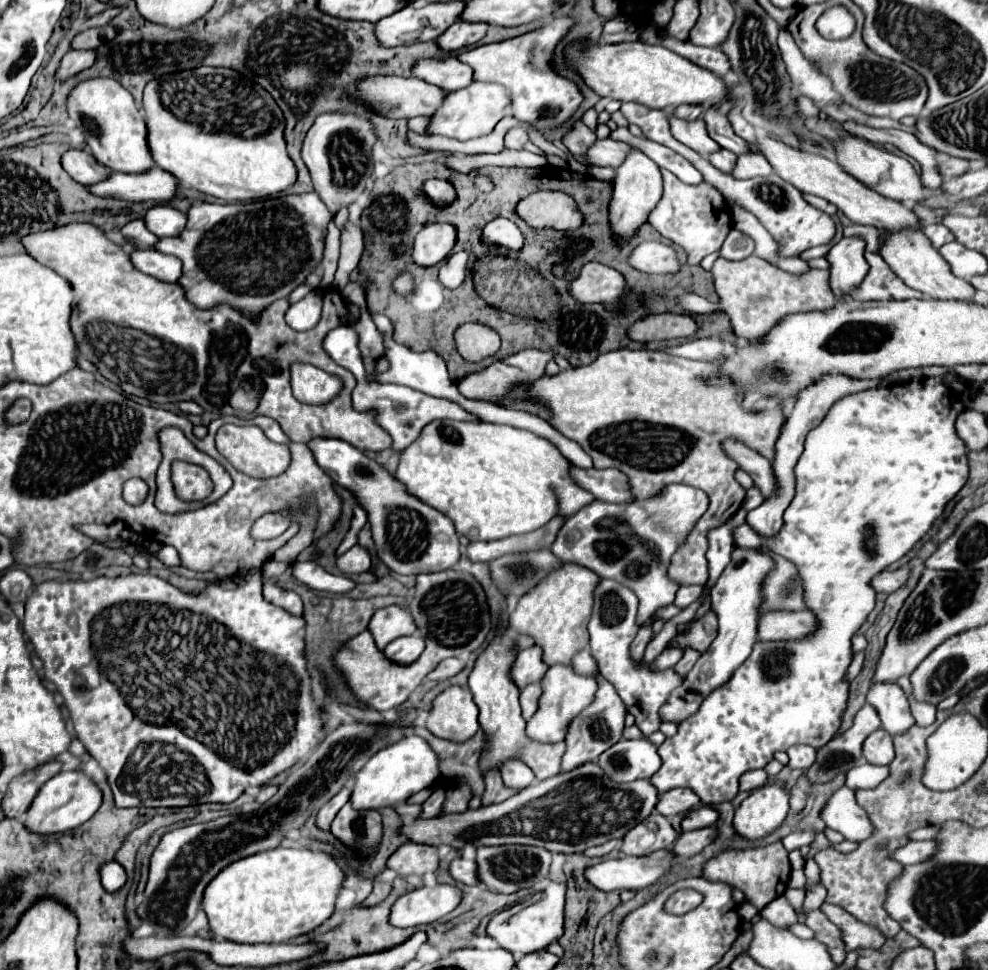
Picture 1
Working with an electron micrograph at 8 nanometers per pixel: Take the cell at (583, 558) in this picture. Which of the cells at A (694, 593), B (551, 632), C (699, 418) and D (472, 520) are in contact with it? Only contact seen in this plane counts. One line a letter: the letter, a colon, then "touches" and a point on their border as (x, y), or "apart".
A: touches (675, 594)
B: touches (584, 566)
C: touches (693, 526)
D: touches (581, 508)

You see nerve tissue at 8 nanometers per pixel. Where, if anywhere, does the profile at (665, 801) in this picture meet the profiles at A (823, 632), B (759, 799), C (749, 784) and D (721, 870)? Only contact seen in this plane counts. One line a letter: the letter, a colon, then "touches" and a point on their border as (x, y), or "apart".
A: touches (684, 788)
B: apart
C: apart
D: apart

